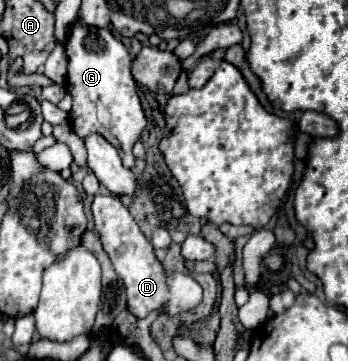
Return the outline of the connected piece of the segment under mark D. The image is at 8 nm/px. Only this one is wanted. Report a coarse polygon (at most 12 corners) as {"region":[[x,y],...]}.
{"region":[[97,194],[93,216],[127,290],[127,310],[177,316],[201,302],[187,274],[167,274],[129,210]]}

